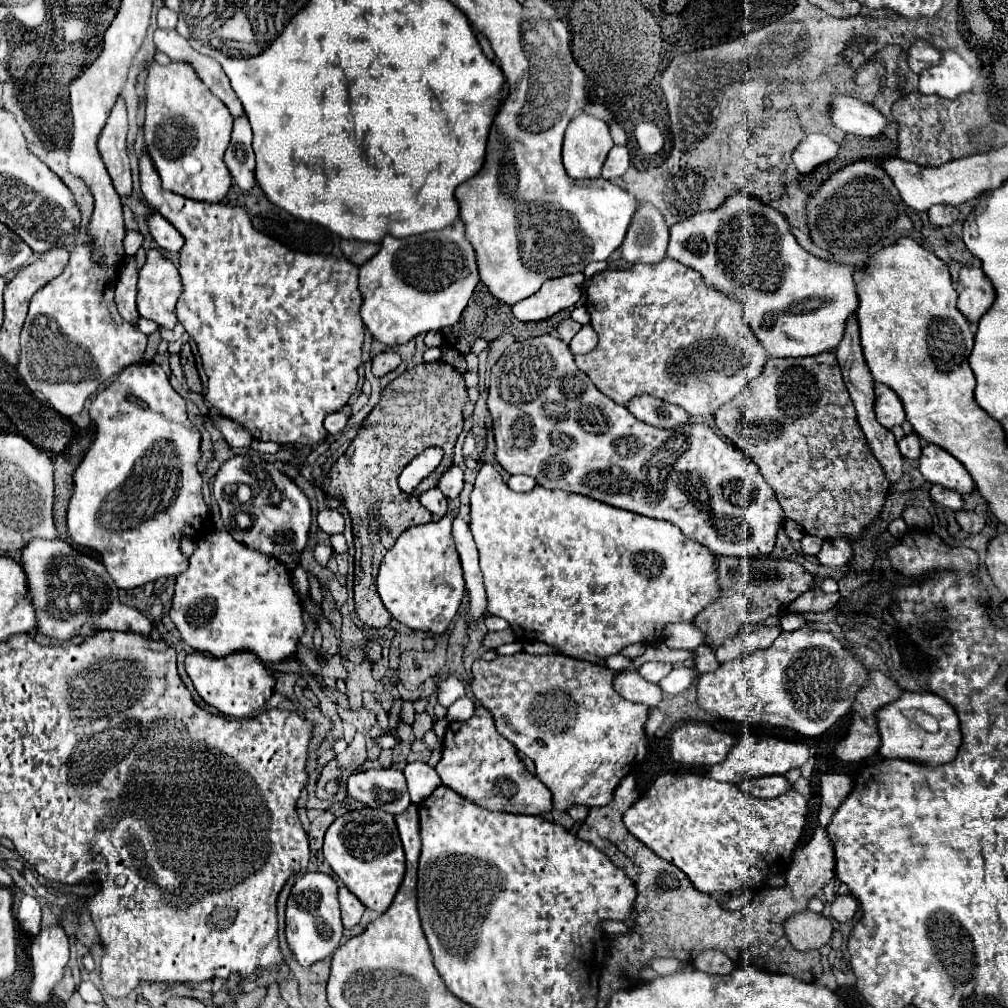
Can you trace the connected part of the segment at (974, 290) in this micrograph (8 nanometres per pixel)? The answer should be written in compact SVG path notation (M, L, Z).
M963 267L959 273L957 307L969 321L979 321L995 301L995 289L983 269Z

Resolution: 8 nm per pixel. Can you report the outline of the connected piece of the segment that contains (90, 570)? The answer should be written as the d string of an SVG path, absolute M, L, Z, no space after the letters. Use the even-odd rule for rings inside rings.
M31 539L21 549L21 567L25 571L29 599L37 615L37 633L51 639L85 637L93 629L151 633L149 619L137 609L119 601L119 589L103 563L79 553L61 539Z

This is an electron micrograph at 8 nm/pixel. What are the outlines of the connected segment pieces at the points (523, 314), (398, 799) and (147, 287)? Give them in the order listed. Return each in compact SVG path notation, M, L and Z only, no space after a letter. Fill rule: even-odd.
M565 275L559 279L549 279L543 283L543 287L533 295L517 305L513 305L513 315L519 321L541 321L549 319L557 311L563 311L571 305L575 305L581 299L583 293L585 275Z
M397 769L357 771L347 781L347 793L349 797L391 815L399 815L411 805L405 777Z
M147 249L147 263L139 271L139 315L155 321L159 327L173 329L177 323L175 303L181 287L179 271L171 259L163 257L157 249Z

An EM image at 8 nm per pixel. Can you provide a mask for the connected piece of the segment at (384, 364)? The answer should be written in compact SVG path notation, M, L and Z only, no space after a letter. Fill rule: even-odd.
M395 351L379 353L379 355L373 359L373 375L375 375L375 377L383 377L383 375L387 375L389 371L393 371L399 363L401 363L401 357L399 357Z

